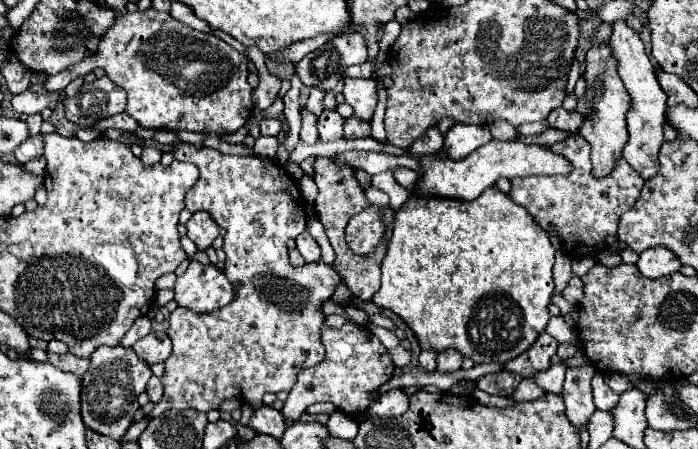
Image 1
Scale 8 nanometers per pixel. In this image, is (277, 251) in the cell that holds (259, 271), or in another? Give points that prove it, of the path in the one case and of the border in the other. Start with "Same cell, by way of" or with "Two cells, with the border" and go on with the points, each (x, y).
Same cell, by way of (261, 255)

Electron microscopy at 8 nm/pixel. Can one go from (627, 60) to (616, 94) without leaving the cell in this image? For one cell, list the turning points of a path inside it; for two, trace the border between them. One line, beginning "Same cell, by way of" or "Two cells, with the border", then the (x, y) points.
Two cells, with the border (611, 50), (611, 54), (614, 56), (615, 62), (617, 62), (618, 75), (624, 82), (624, 87), (630, 96), (630, 109)

